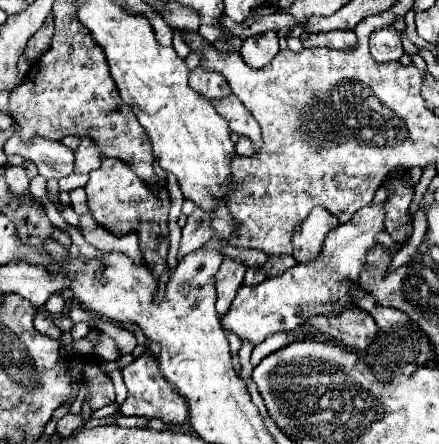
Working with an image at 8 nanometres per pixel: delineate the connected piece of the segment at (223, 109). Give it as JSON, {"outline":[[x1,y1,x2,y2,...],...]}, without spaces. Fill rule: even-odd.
{"outline":[[229,94,225,100,213,100,211,104,217,110,217,114,229,122,231,132,251,138,255,142,255,150,261,148,261,128,257,120,241,104,241,100,237,100,237,96]]}

